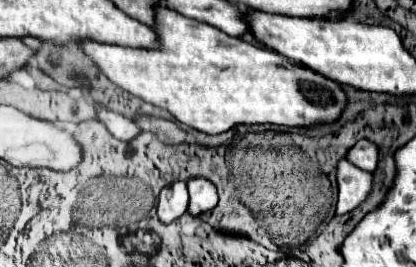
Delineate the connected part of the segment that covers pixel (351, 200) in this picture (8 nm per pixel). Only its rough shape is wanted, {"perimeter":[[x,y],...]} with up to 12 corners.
{"perimeter":[[340,159],[336,213],[356,209],[368,197],[372,173]]}

